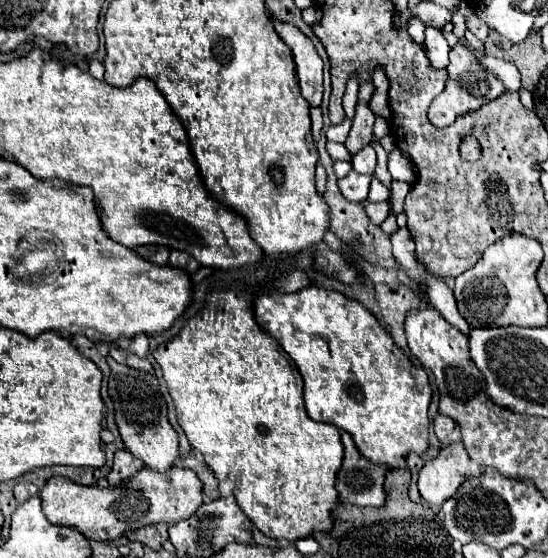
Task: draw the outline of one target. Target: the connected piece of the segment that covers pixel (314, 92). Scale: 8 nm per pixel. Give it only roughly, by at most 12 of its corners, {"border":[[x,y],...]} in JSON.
{"border":[[275,21],[291,47],[301,95],[321,105],[323,61],[295,25]]}

